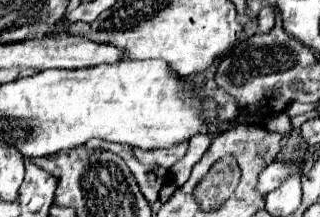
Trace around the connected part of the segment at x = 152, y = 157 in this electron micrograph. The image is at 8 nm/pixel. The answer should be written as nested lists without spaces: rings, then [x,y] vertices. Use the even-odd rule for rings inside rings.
[[[172,146],[172,148],[166,148],[166,150],[138,150],[138,148],[132,148],[134,150],[134,156],[140,164],[156,164],[156,166],[162,166],[162,168],[170,168],[174,166],[178,160],[184,158],[188,146]]]

